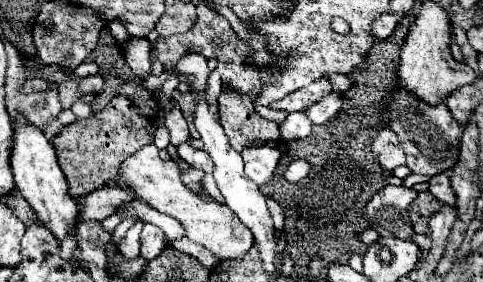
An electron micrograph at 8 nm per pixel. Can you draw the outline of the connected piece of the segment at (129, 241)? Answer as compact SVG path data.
M136 220L136 224L128 230L128 234L124 236L124 240L120 242L118 250L126 256L126 258L134 258L140 254L140 232L142 232L142 220Z

